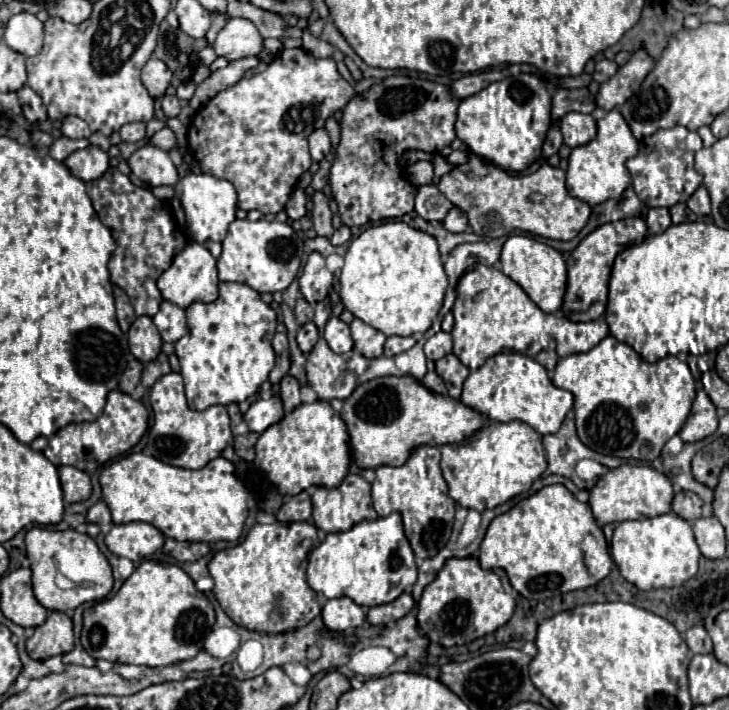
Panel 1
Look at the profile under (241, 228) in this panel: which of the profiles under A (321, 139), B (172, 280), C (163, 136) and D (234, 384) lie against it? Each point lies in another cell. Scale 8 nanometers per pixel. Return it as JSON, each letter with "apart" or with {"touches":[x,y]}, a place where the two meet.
{"A":"apart","B":{"touches":[217,271]},"C":"apart","D":{"touches":[243,283]}}

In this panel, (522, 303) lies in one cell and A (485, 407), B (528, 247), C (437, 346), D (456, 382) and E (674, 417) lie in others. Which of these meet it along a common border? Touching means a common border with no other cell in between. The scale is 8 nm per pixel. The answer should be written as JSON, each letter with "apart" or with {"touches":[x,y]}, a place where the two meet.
{"A":{"touches":[501,352]},"B":{"touches":[525,292]},"C":{"touches":[452,342]},"D":{"touches":[461,362]},"E":{"touches":[587,350]}}

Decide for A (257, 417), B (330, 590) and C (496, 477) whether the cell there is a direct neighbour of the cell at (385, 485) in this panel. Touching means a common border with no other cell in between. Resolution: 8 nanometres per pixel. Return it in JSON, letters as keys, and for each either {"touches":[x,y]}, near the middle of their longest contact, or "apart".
{"A":"apart","B":{"touches":[403,531]},"C":{"touches":[444,477]}}

